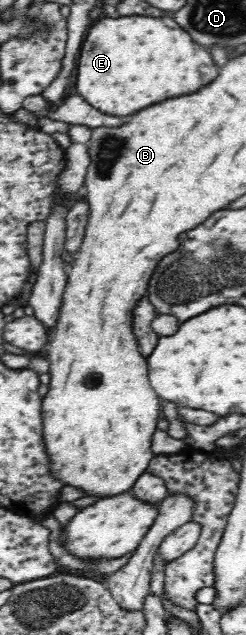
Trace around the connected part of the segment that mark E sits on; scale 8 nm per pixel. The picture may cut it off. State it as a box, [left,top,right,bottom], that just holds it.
[76,16,218,116]

